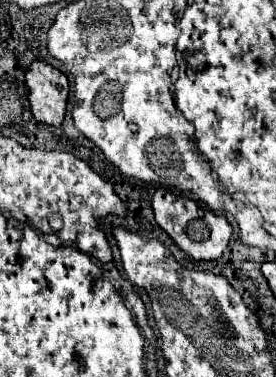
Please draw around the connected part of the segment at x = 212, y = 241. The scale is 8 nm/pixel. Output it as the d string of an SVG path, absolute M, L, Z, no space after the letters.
M157 189L153 195L153 213L157 225L175 241L179 249L183 249L187 255L191 255L197 261L209 261L209 259L219 259L221 253L225 251L229 239L231 239L231 225L225 215L215 213L211 209L199 207L197 201L185 199L181 195L175 195L167 189Z

